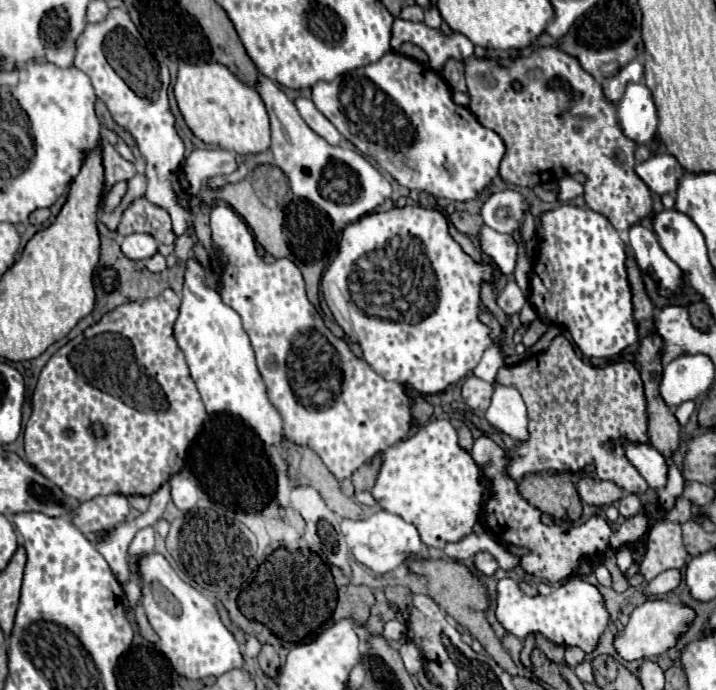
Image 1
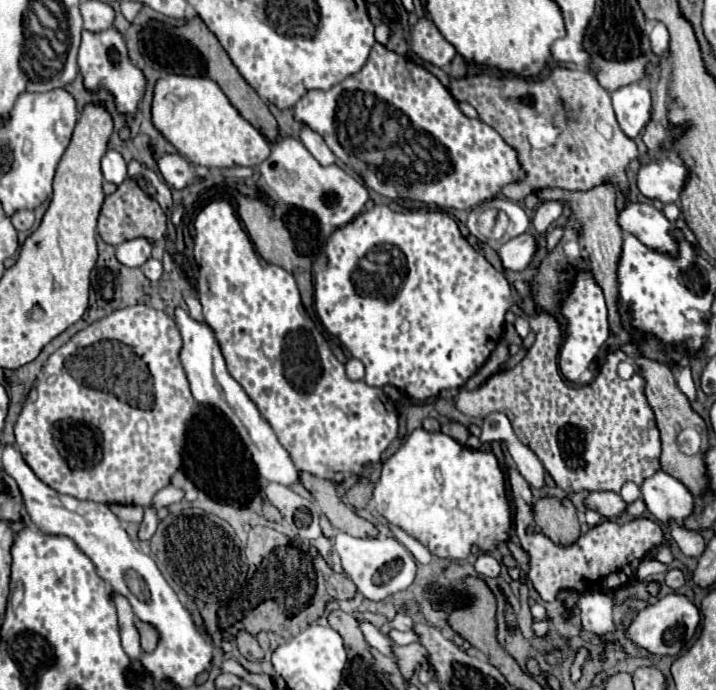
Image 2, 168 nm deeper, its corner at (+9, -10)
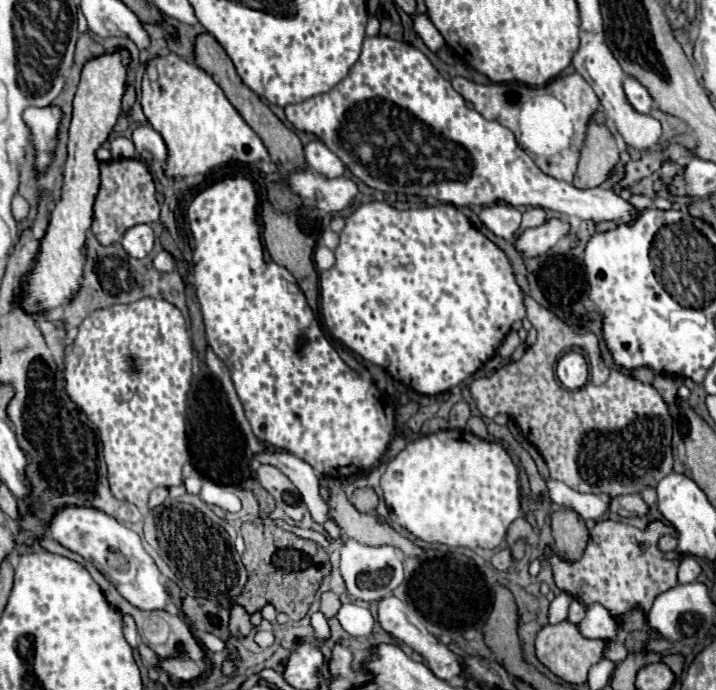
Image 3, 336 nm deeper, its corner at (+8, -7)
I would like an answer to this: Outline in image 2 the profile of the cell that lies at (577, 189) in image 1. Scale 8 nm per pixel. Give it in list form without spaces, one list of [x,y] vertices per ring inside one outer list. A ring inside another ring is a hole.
[[[545,202],[543,206],[537,208],[531,224],[541,234],[541,232],[545,232],[561,216],[561,212],[563,212],[563,202]]]

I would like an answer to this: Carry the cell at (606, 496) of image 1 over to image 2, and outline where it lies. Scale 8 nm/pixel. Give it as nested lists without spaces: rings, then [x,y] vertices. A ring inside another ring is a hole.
[[[591,492],[585,500],[587,508],[597,510],[601,516],[605,518],[619,518],[621,514],[625,514],[627,504],[623,502],[623,498],[617,492]]]

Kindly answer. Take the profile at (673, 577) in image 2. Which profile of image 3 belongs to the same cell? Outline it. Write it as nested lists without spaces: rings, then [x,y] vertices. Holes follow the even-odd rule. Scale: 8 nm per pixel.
[[[686,557],[680,561],[678,567],[678,583],[692,583],[700,575],[700,565],[696,563],[694,557]]]

